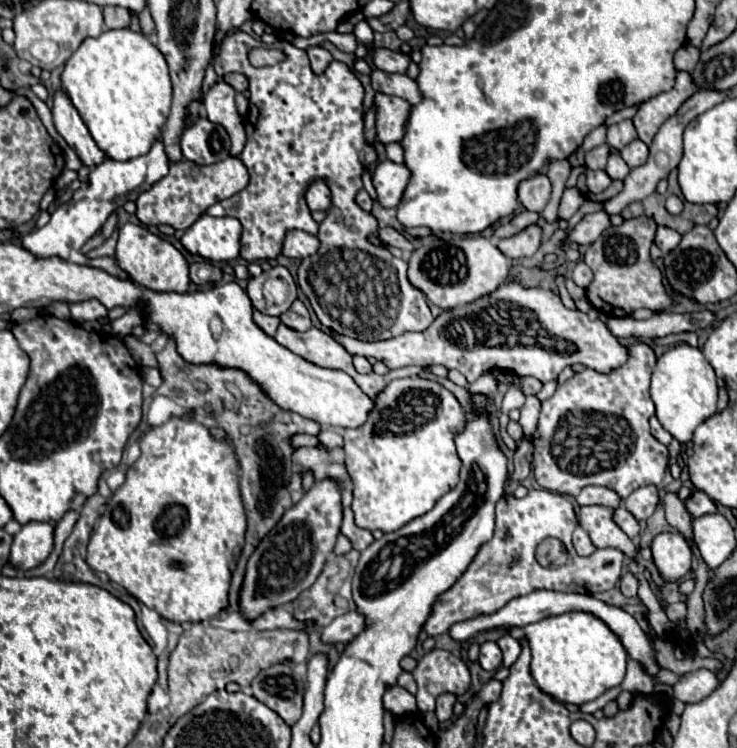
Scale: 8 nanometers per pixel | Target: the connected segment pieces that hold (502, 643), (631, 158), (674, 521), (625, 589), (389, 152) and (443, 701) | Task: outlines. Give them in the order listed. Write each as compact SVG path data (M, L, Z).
M504 635L502 639L498 639L498 647L504 653L504 667L512 667L512 663L518 659L518 655L522 651L522 645L514 637Z
M634 139L630 145L626 145L622 151L620 151L622 159L628 163L628 167L640 167L646 163L648 159L648 147L640 141L640 139Z
M676 493L664 495L664 509L666 509L666 521L676 527L686 539L692 539L692 523L690 513L686 511L684 503L678 499Z
M630 571L624 573L622 579L620 579L620 589L622 589L622 593L626 597L636 597L636 593L638 593L638 579L636 579L636 575L630 573Z
M390 143L386 145L386 157L394 163L404 163L404 151L400 147L400 143Z
M444 693L442 697L438 697L436 701L436 717L438 721L448 721L452 717L452 707L456 703L456 695L450 695L450 693Z

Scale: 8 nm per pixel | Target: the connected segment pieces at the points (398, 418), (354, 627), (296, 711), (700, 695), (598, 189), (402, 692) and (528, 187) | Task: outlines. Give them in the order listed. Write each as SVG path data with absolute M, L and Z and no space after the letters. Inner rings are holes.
M418 375L390 381L390 385L386 385L386 389L382 389L382 393L378 393L374 399L374 409L370 411L366 423L356 429L344 429L344 463L348 475L354 481L352 509L356 515L356 525L368 531L398 531L408 521L428 513L442 495L454 489L462 467L454 437L466 429L466 421L468 415L464 413L458 399L440 383L422 379Z
M358 611L344 613L336 617L324 631L322 631L322 641L324 643L350 643L362 629L366 627L366 617Z
M286 663L272 665L254 677L252 695L294 725L302 717L304 677Z
M698 669L692 671L688 675L684 675L674 687L674 699L682 701L682 703L698 703L706 697L710 697L710 693L720 685L720 679L708 671L708 669Z
M586 171L586 185L592 193L602 193L608 185L612 183L612 179L608 177L606 171Z
M394 685L390 689L386 689L384 697L382 697L382 703L384 703L384 709L386 711L392 711L394 715L416 715L418 713L418 707L416 707L416 699L414 695L410 695L406 689Z
M546 175L528 177L518 187L518 197L528 211L540 213L550 199L550 179Z

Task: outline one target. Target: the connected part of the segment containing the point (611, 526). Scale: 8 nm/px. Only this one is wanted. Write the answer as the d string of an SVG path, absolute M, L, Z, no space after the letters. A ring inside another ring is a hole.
M602 505L580 507L578 520L580 527L584 527L596 547L616 547L622 549L628 557L634 556L636 546L628 535L614 523L614 509Z

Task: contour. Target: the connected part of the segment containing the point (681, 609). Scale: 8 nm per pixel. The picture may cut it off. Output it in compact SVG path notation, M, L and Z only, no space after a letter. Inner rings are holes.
M680 601L674 604L670 604L666 609L665 613L671 622L684 619L687 614L687 604L685 601Z

